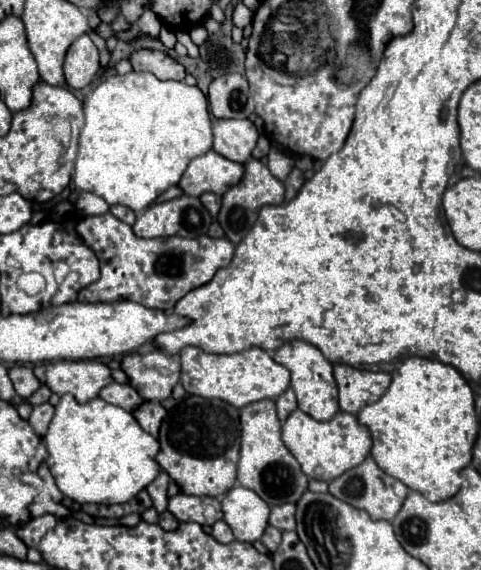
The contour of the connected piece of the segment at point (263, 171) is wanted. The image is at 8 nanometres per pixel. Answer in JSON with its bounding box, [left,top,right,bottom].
[219,158,285,244]

